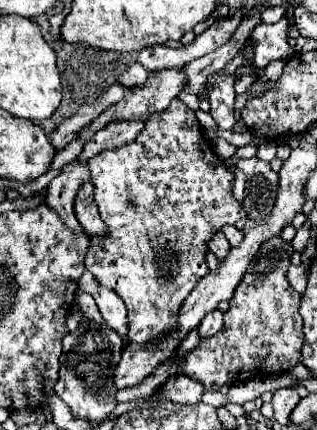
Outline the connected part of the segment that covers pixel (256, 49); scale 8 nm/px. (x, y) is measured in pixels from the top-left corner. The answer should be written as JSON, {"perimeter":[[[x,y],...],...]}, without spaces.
{"perimeter":[[[283,18],[277,24],[259,24],[251,32],[251,44],[253,44],[253,58],[251,64],[255,68],[265,68],[273,60],[281,60],[291,54],[291,46],[287,44],[287,32],[289,24],[287,18]]]}

